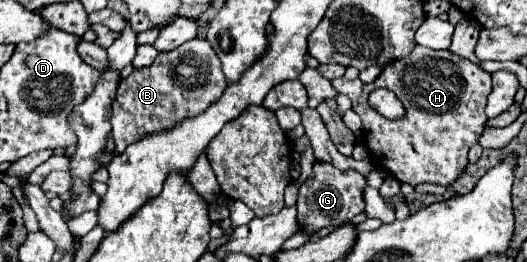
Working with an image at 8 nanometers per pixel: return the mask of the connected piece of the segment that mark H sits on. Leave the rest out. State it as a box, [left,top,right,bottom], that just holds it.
[332,46,492,186]

